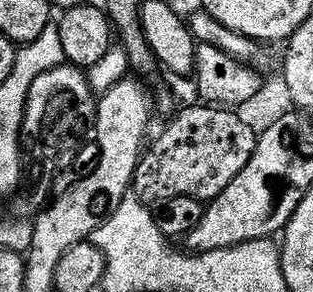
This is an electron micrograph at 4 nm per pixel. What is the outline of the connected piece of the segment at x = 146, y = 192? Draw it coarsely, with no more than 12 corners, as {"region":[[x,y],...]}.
{"region":[[218,104],[175,109],[138,159],[149,208],[214,198],[258,134]]}

